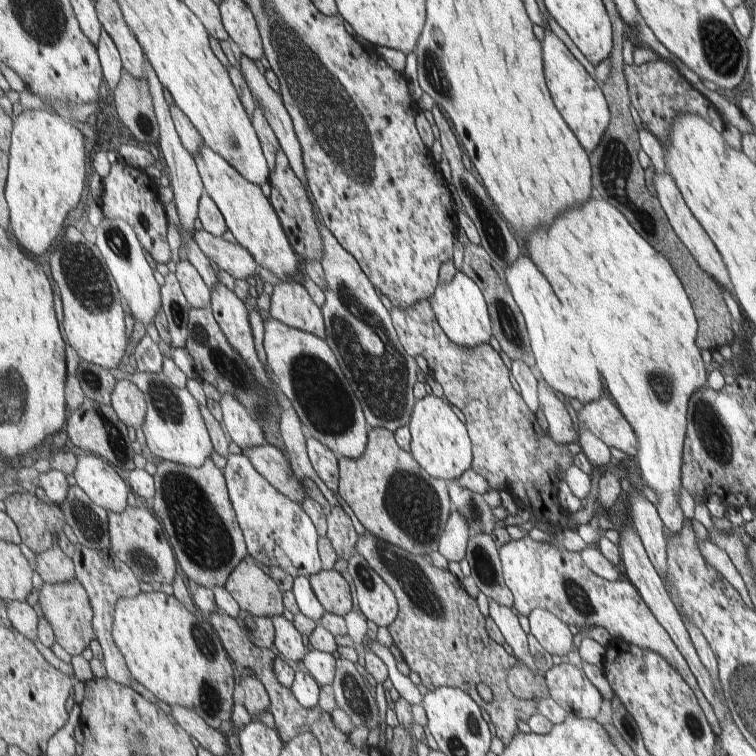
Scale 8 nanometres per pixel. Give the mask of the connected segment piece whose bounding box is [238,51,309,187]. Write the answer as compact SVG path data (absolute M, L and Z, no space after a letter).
M238 51L238 57L239 69L249 86L254 102L263 111L271 128L274 128L293 170L300 176L304 185L309 187L300 138L297 136L293 119L286 109L283 97L275 92L267 76L257 68L252 58L243 55L241 51Z

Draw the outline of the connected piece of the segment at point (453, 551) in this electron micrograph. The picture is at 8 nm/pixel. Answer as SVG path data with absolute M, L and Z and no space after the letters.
M457 509L450 514L446 529L442 534L439 552L453 562L461 562L467 554L467 542L470 541L470 522Z

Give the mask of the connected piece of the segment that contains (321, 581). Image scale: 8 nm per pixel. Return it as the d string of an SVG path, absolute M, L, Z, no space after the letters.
M322 570L310 578L310 583L327 612L347 616L353 610L351 586L337 570Z

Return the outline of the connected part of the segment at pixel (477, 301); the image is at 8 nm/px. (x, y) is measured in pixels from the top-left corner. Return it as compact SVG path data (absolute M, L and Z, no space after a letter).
M457 273L450 284L440 282L436 293L429 300L432 302L442 329L459 346L478 347L488 344L491 342L491 338L495 338L492 318L484 292L465 273Z

